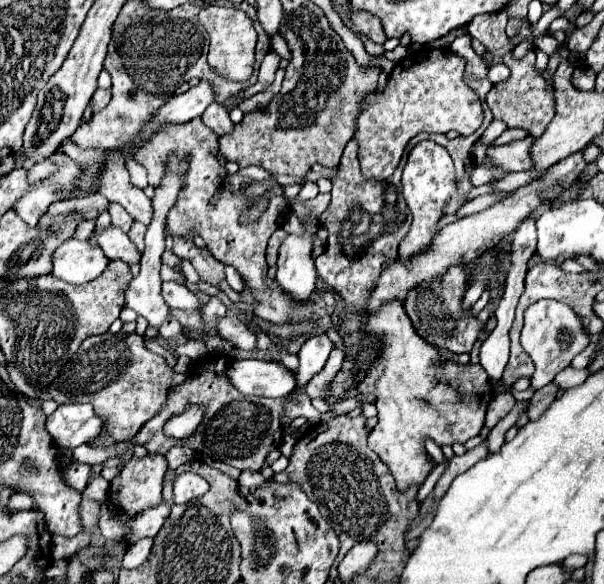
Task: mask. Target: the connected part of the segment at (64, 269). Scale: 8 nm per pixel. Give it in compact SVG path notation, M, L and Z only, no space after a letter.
M67 240L55 250L53 274L69 284L85 284L97 278L107 262L109 260L99 246L89 246L81 240Z

